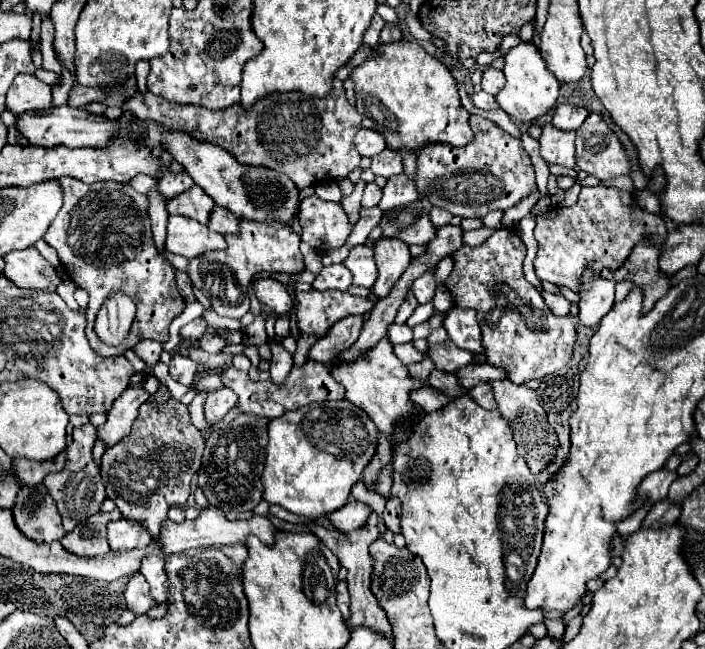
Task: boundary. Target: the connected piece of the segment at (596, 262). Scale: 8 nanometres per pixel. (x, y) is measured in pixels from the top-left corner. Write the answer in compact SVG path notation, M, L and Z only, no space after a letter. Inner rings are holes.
M603 184L593 186L593 188L581 188L579 200L573 206L551 208L543 216L537 216L537 226L535 226L535 238L539 242L539 252L535 258L537 278L549 280L557 286L563 284L563 286L571 288L573 292L579 292L581 280L577 280L577 278L581 278L585 266L591 266L595 272L601 272L603 268L609 268L609 270L619 268L627 260L627 256L631 254L635 244L639 244L641 238L645 238L645 234L653 236L655 244L663 244L667 238L667 228L665 228L661 214L649 214L647 210L643 210L631 192L625 192L619 188L607 188Z

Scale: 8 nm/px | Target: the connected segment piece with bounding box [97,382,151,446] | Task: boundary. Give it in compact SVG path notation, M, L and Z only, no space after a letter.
M143 382L129 386L111 406L107 412L107 424L97 428L97 436L105 440L107 446L117 444L121 438L125 438L139 414L139 406L149 400L149 392L143 388Z

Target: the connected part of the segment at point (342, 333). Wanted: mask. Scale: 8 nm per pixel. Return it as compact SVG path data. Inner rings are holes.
M349 316L339 320L337 324L333 324L333 328L311 348L309 358L311 360L319 360L329 364L329 360L341 352L345 352L345 348L351 348L355 344L355 340L359 338L363 328L363 316Z

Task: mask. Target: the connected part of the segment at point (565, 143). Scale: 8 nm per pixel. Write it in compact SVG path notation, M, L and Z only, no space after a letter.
M553 124L543 126L541 134L541 156L547 164L561 164L567 168L575 168L575 132L565 132L555 128Z

